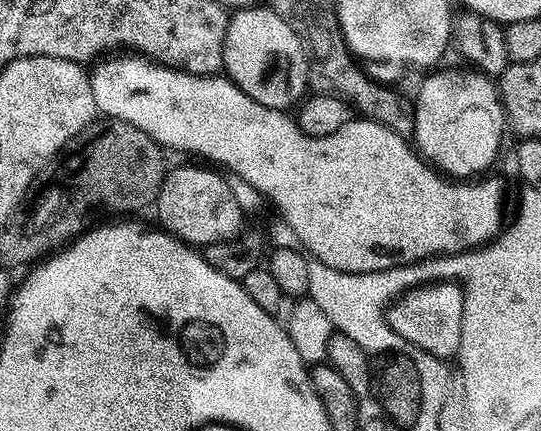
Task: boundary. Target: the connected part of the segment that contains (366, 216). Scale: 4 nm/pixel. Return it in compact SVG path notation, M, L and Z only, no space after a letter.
M107 55L103 62L100 63L99 66L96 67L94 70L93 68L90 70L89 76L91 78L91 86L93 87L93 99L95 100L95 108L98 110L103 117L116 117L117 119L121 119L125 123L133 123L133 127L141 127L141 131L145 131L148 133L154 141L157 142L158 145L162 145L164 150L171 151L171 149L176 149L177 152L183 153L196 153L199 157L208 157L211 162L214 163L216 166L222 167L228 174L236 173L243 179L245 179L246 183L252 184L253 187L264 197L269 197L279 208L279 213L284 222L287 222L289 227L293 227L294 231L297 231L297 236L300 240L301 246L314 260L320 261L321 263L325 263L329 267L333 267L337 271L341 271L342 273L372 273L373 271L377 271L378 269L391 269L394 265L411 265L414 261L426 261L429 257L437 257L440 255L448 255L450 253L462 253L464 250L471 250L476 248L488 241L491 240L492 237L496 236L500 232L501 226L504 224L503 221L503 185L501 182L498 181L495 177L489 177L490 175L484 176L482 179L475 179L472 180L470 183L456 183L454 180L448 179L446 176L440 175L423 157L420 156L418 152L409 144L408 138L402 137L401 135L397 135L392 131L389 127L385 127L381 123L377 123L376 121L369 121L366 119L350 119L349 121L345 122L345 124L339 128L337 131L334 131L331 135L325 135L323 138L315 138L315 137L306 137L302 133L300 133L296 122L292 120L288 114L284 112L282 109L270 109L269 107L265 107L261 103L257 103L253 99L249 99L249 95L245 95L245 91L241 91L237 86L235 86L231 80L229 80L226 76L223 75L208 75L205 77L198 77L195 73L185 73L181 69L170 69L167 65L160 65L158 61L152 61L150 57L144 57L142 55L127 55L131 57L109 57L113 55Z

